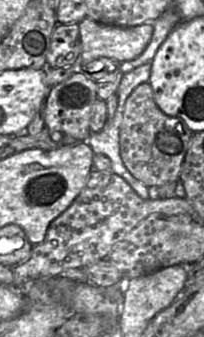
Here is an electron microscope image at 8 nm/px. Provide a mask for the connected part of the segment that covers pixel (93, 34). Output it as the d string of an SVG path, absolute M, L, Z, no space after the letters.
M85 17L78 23L81 41L80 63L100 57L125 62L137 58L153 35L153 23L121 27Z

